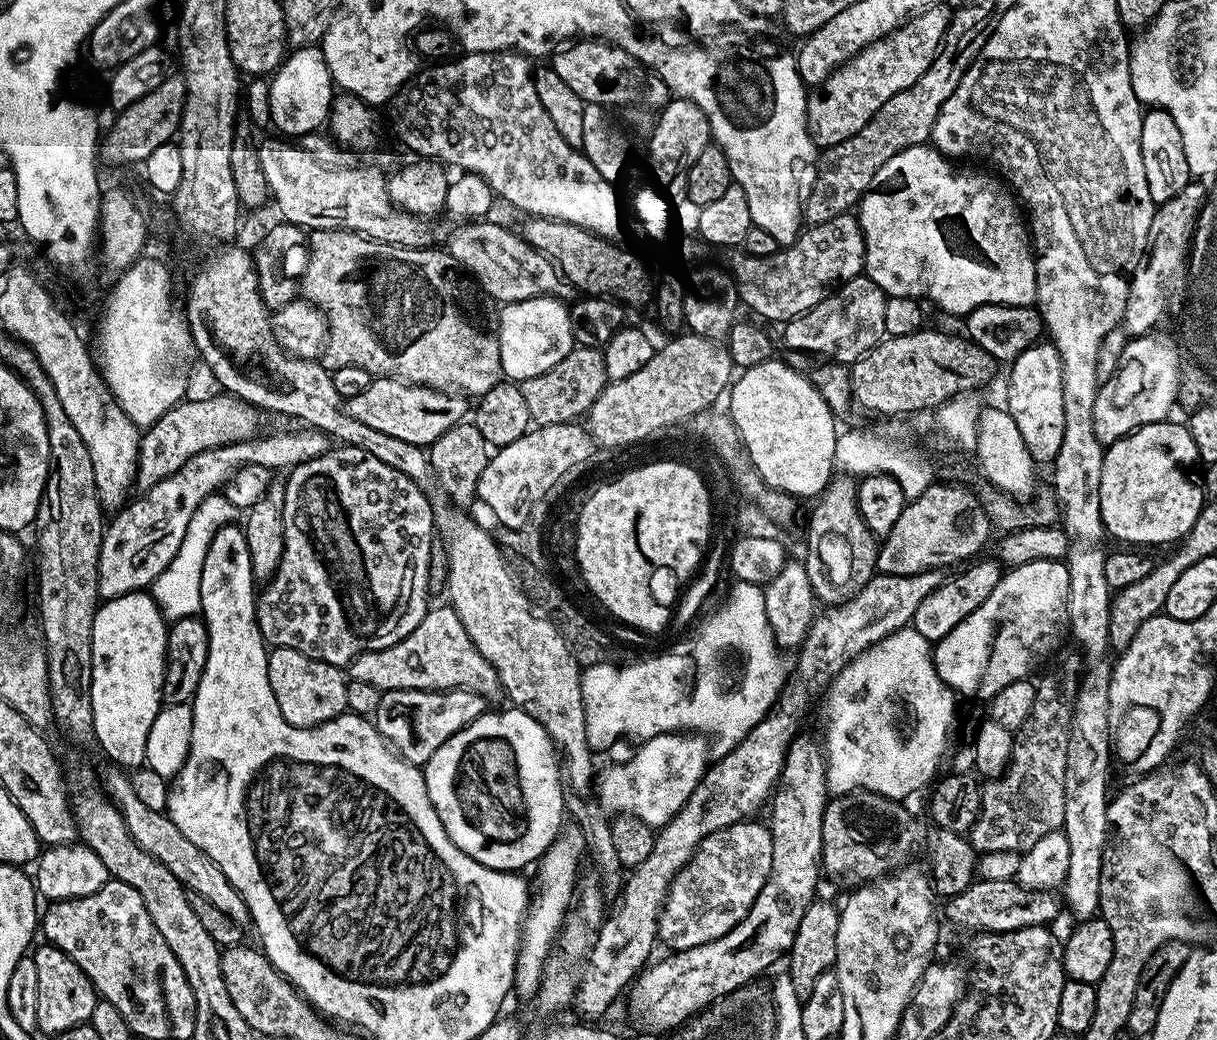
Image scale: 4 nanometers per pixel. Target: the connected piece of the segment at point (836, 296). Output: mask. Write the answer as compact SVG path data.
M866 274L847 280L835 290L829 292L825 300L818 302L818 306L798 314L793 320L789 320L783 325L784 344L788 348L793 348L796 352L813 352L814 355L820 356L816 358L823 358L828 362L851 366L857 360L861 360L875 344L885 339L886 302L888 297L888 293L878 286L878 282L874 282Z

